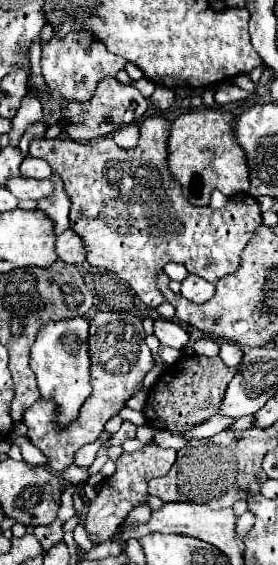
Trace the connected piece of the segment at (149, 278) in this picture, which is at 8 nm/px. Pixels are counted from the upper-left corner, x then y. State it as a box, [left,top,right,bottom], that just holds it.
[29,116,261,308]

